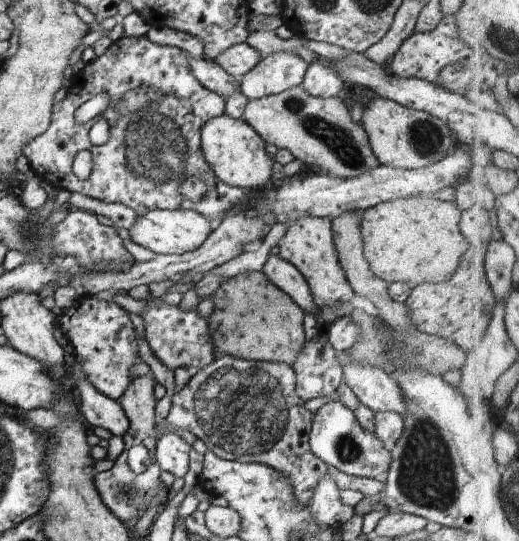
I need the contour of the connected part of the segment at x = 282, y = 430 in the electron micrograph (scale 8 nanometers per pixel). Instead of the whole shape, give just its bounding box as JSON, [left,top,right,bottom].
[164,356,329,506]

